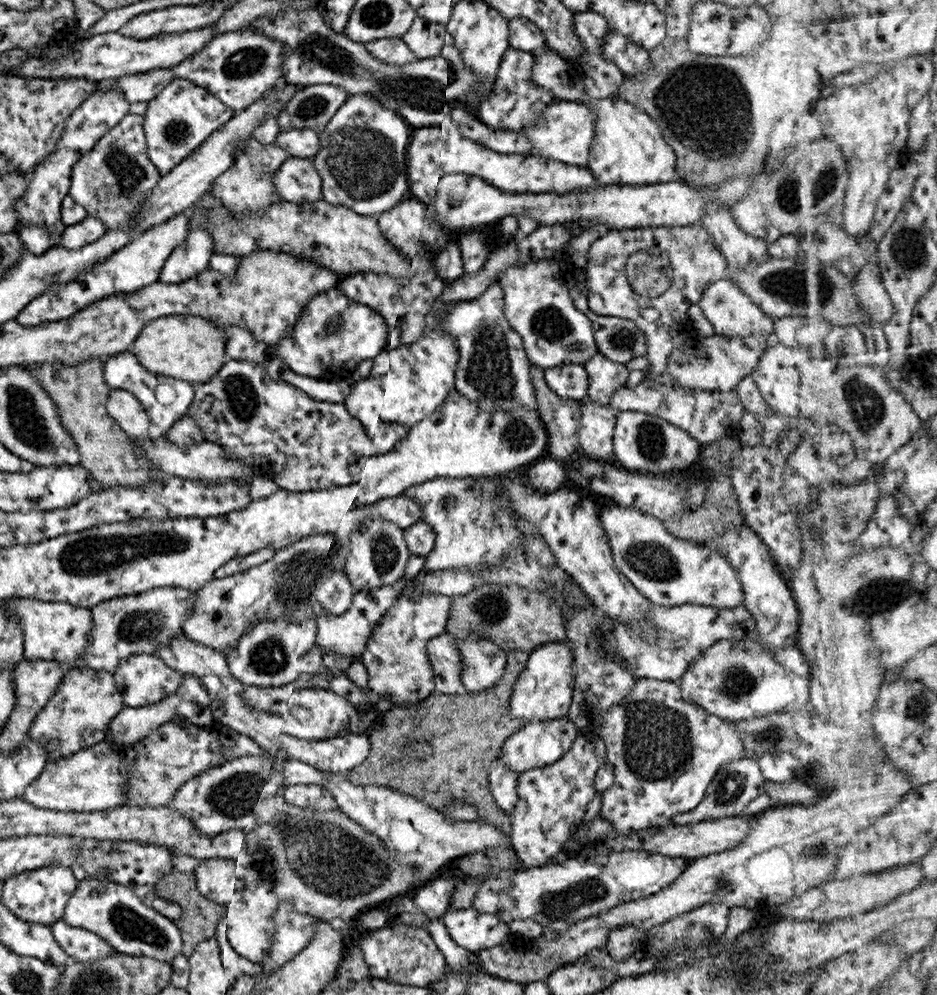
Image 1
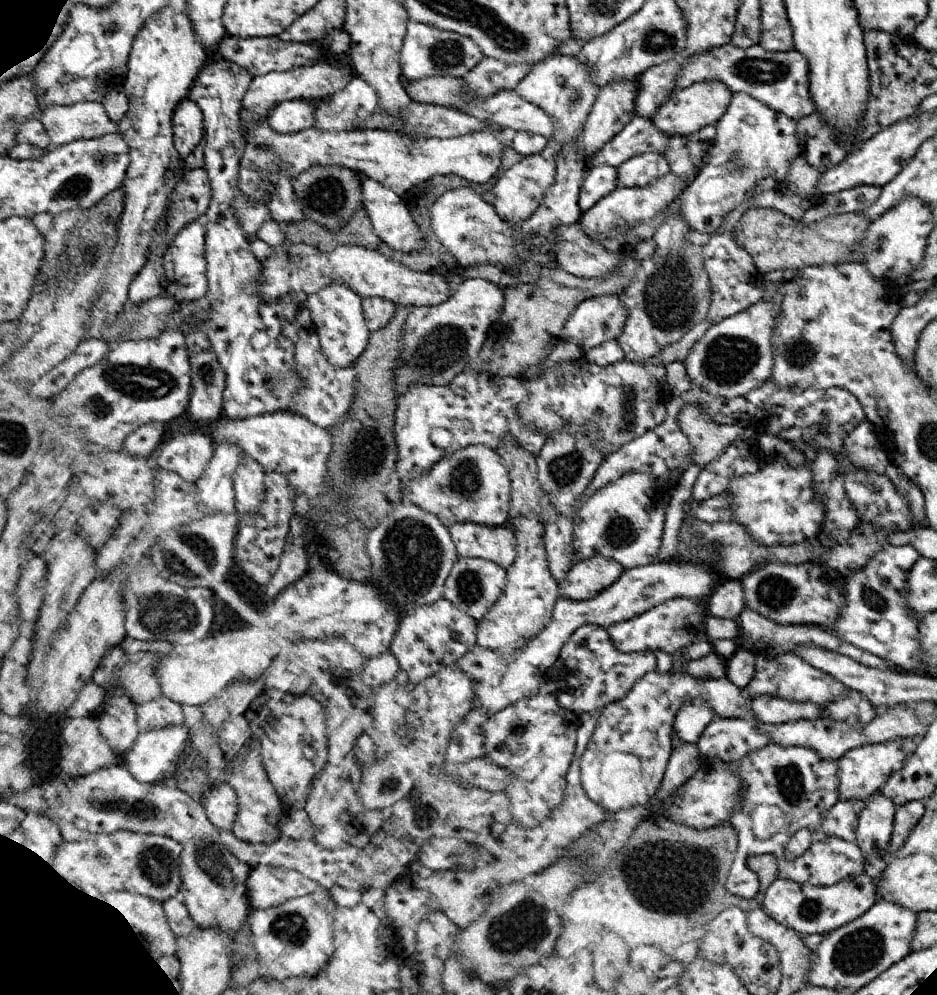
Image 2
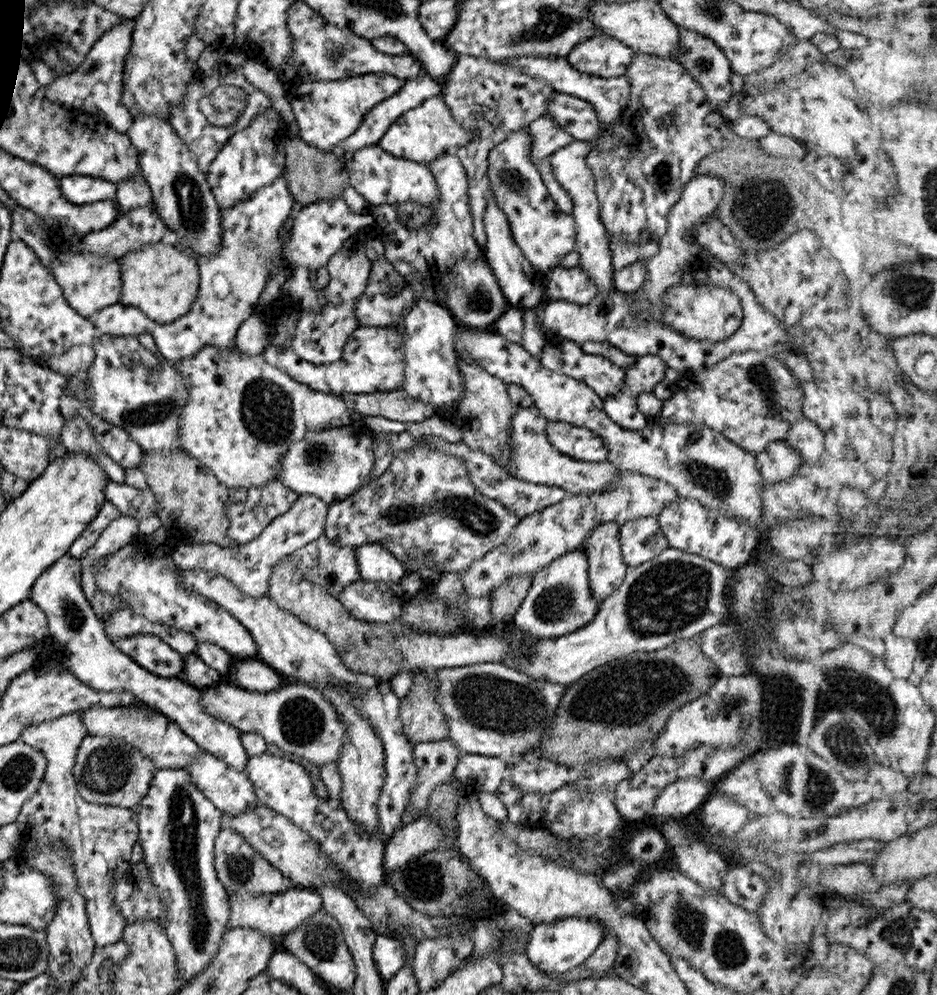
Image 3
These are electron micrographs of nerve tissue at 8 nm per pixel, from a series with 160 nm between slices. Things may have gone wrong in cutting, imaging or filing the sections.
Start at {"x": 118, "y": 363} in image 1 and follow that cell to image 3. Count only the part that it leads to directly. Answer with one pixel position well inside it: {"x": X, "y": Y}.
{"x": 229, "y": 283}

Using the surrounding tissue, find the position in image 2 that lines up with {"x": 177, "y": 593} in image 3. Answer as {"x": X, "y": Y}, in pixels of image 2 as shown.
{"x": 707, "y": 168}

